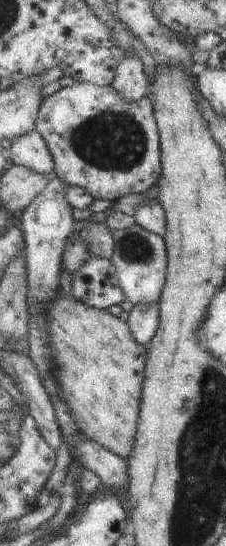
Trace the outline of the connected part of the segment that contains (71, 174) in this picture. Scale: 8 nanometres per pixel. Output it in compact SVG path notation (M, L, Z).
M75 82L72 86L61 88L43 100L35 130L44 137L44 140L48 143L50 152L53 154L55 175L60 177L70 187L83 188L90 194L93 200L109 200L114 204L122 196L128 196L128 194L132 194L133 192L146 193L152 186L158 186L159 184L163 171L161 136L159 133L159 124L155 119L155 107L153 102L150 102L148 96L137 101L129 101L113 86L105 87L92 83Z

